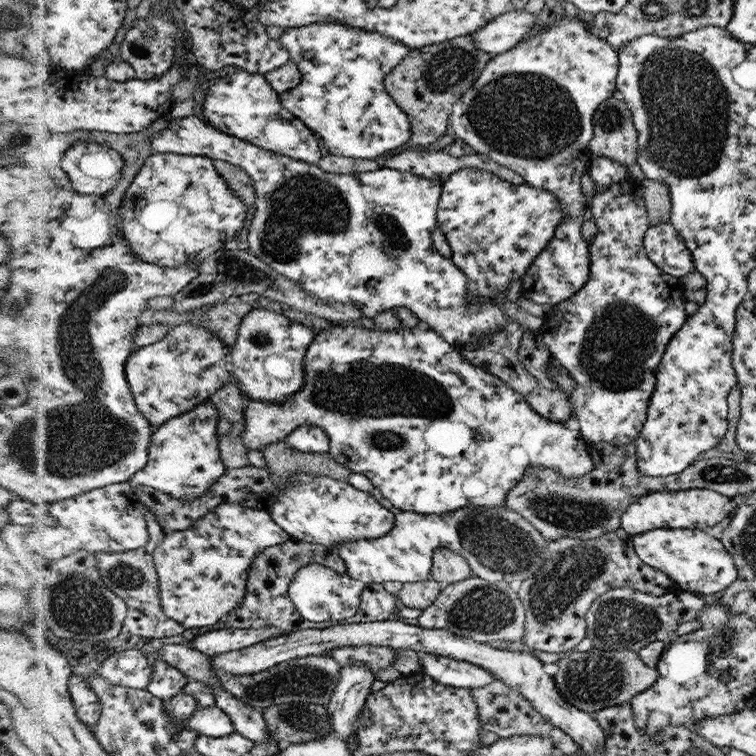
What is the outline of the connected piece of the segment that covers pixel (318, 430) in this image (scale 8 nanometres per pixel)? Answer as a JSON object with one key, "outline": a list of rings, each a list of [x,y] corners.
{"outline":[[[300,426],[288,434],[284,441],[303,455],[328,452],[330,449],[329,435],[320,426]]]}

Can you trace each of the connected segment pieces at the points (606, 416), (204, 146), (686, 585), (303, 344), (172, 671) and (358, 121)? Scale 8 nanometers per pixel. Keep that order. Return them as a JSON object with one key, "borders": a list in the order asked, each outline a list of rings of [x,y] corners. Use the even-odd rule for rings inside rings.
{"borders":[[[[630,178],[624,184],[612,183],[595,192],[589,202],[589,216],[594,216],[598,226],[591,244],[590,280],[574,297],[555,304],[553,313],[543,318],[540,330],[555,360],[575,379],[575,388],[570,395],[572,412],[578,417],[579,433],[590,442],[622,446],[639,436],[655,389],[655,370],[668,342],[688,318],[684,310],[682,280],[662,272],[646,258],[643,238],[650,229],[646,209],[638,179]]],[[[196,115],[170,122],[167,129],[161,131],[160,136],[152,139],[150,146],[155,153],[207,156],[215,160],[226,160],[247,170],[255,179],[259,194],[255,204],[255,217],[248,233],[249,250],[264,262],[271,264],[288,280],[305,288],[314,298],[328,303],[353,304],[364,311],[364,318],[374,318],[384,311],[406,306],[432,330],[443,335],[448,343],[479,341],[482,337],[506,329],[508,324],[517,323],[504,315],[500,305],[494,301],[475,300],[479,296],[470,293],[467,275],[451,261],[450,257],[446,258],[435,249],[432,232],[439,224],[438,206],[442,183],[411,172],[386,167],[348,174],[323,171],[317,164],[276,154],[236,135],[226,134]],[[364,244],[374,244],[382,248],[384,254],[394,260],[396,272],[386,278],[376,278],[376,282],[380,282],[380,288],[366,288],[348,270],[348,260],[352,252]]],[[[657,529],[633,536],[636,555],[650,567],[663,571],[673,581],[670,592],[688,591],[696,595],[716,594],[738,580],[734,556],[720,539],[698,529]]],[[[270,308],[254,309],[249,312],[242,321],[239,341],[230,354],[230,360],[234,372],[239,376],[243,384],[242,390],[254,401],[266,401],[283,403],[306,386],[306,352],[309,344],[314,341],[315,332],[298,321],[293,321],[278,311]]],[[[150,646],[145,648],[155,664],[154,676],[149,690],[164,701],[170,700],[185,692],[186,685],[192,680],[179,668],[172,666],[160,651],[153,651]]],[[[334,22],[285,29],[280,42],[290,52],[290,60],[301,73],[300,84],[281,94],[283,105],[315,131],[330,155],[375,159],[411,141],[411,121],[386,91],[387,75],[407,58],[412,50],[410,47],[373,30]]]]}

